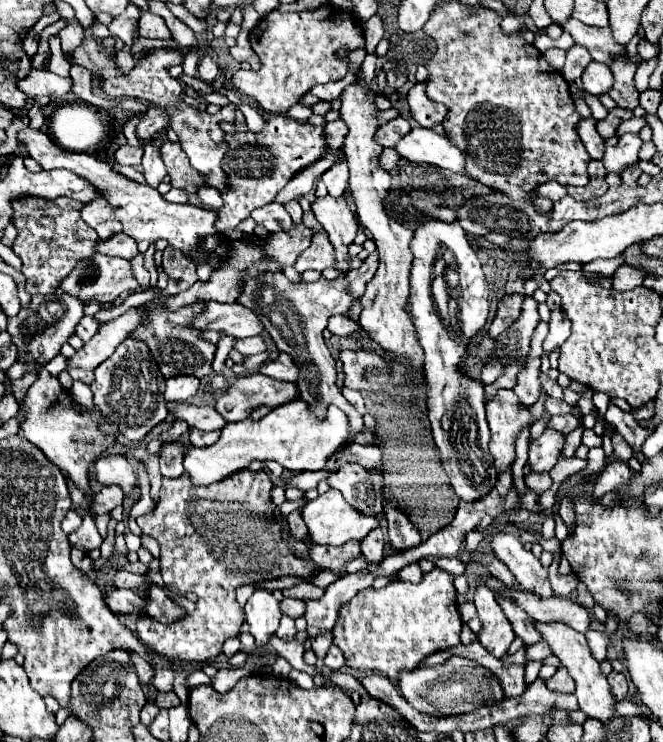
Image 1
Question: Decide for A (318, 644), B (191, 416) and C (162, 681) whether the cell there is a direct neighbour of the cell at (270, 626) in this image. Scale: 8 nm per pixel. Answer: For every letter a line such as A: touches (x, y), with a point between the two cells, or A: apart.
A: apart
B: apart
C: apart

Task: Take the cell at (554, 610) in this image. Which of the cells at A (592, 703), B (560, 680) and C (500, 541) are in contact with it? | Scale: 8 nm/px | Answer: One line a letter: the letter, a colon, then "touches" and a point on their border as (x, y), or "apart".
A: touches (564, 623)
B: apart
C: touches (534, 593)

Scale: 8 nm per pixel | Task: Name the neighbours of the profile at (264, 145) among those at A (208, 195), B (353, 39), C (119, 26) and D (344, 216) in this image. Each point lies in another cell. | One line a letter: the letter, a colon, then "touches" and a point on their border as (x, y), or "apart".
A: touches (222, 203)
B: touches (274, 114)
C: apart
D: apart

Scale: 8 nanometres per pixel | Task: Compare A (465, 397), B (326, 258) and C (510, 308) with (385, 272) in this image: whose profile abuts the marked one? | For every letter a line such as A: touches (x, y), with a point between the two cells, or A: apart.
A: touches (409, 303)
B: apart
C: apart

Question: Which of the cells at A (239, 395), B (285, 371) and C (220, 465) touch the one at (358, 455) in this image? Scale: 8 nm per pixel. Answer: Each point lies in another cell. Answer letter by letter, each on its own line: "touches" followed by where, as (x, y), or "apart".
A: apart
B: apart
C: touches (343, 444)

